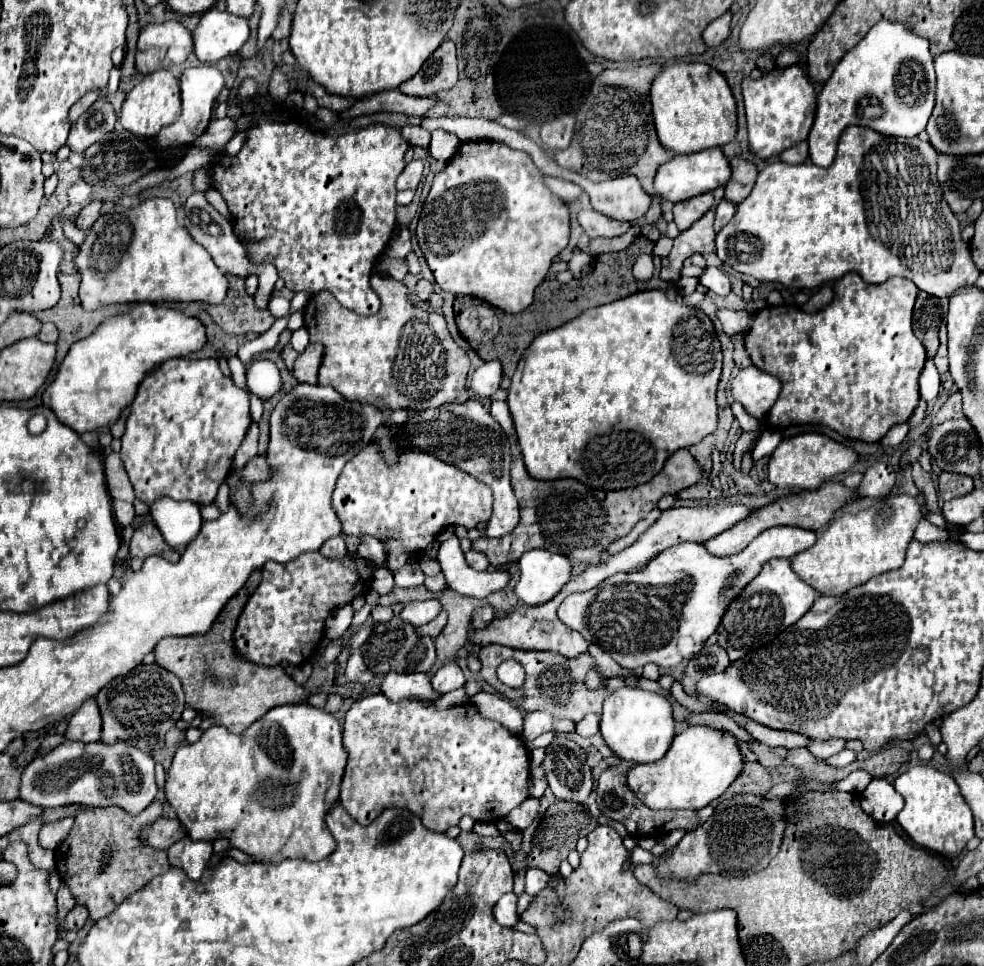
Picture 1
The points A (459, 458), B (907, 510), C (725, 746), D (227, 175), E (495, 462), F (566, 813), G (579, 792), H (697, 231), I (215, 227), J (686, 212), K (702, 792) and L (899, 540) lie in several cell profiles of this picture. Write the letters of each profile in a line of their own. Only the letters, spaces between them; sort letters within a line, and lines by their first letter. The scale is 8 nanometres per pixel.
A E
B L
C K
D
F
G
H
I
J

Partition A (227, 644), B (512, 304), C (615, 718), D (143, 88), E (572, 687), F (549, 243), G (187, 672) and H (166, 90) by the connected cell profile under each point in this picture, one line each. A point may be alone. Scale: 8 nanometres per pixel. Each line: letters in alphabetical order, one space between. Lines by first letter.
A G
B F
C
D H
E

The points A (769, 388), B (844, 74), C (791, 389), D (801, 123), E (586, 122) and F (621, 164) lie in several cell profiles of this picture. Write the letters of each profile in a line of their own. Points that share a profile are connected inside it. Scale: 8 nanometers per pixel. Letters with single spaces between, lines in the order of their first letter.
A
B
C
D
E F

